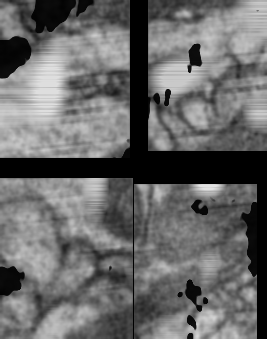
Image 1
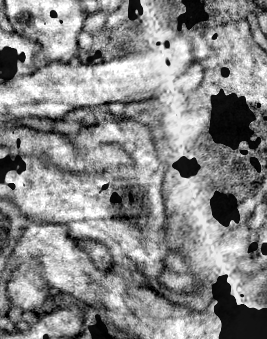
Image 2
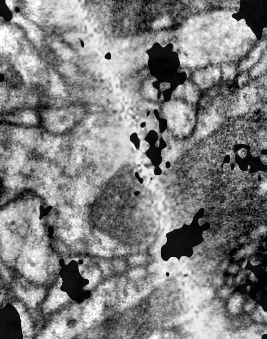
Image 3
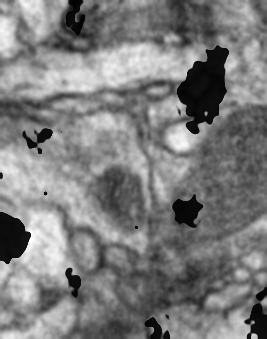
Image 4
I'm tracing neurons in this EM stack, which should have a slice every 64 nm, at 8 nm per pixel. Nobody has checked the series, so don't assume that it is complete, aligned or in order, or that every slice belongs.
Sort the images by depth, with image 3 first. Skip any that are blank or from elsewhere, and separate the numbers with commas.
3, 1, 4, 2

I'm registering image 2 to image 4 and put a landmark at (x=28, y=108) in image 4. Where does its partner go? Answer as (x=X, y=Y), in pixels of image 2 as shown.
(x=47, y=122)

